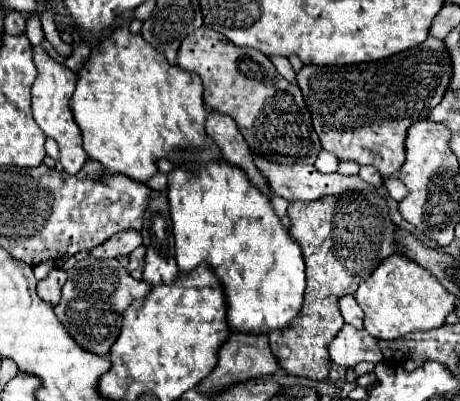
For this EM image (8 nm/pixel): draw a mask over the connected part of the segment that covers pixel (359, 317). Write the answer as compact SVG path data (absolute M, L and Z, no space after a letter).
M345 295L341 301L339 301L339 307L341 307L341 315L343 315L343 319L345 319L345 323L349 323L349 325L353 325L353 327L363 327L363 317L365 317L365 313L363 313L363 309L359 307L359 303L357 303L357 299L353 297L353 295Z

